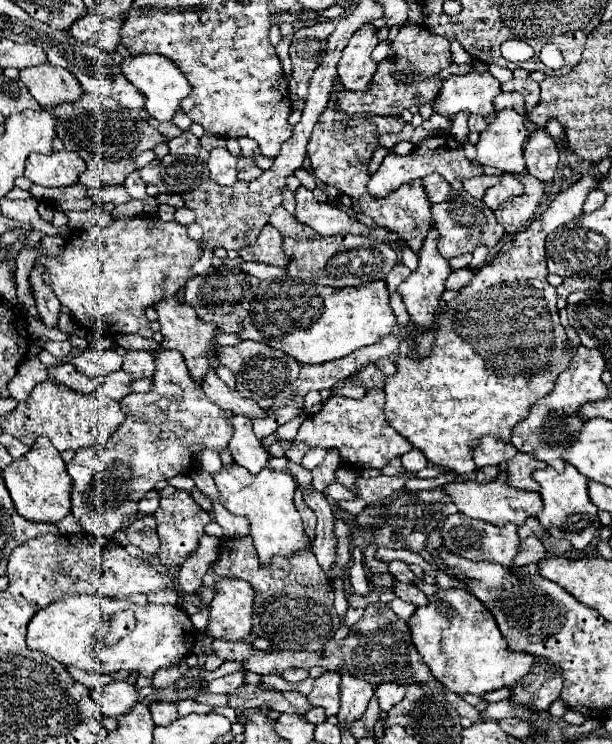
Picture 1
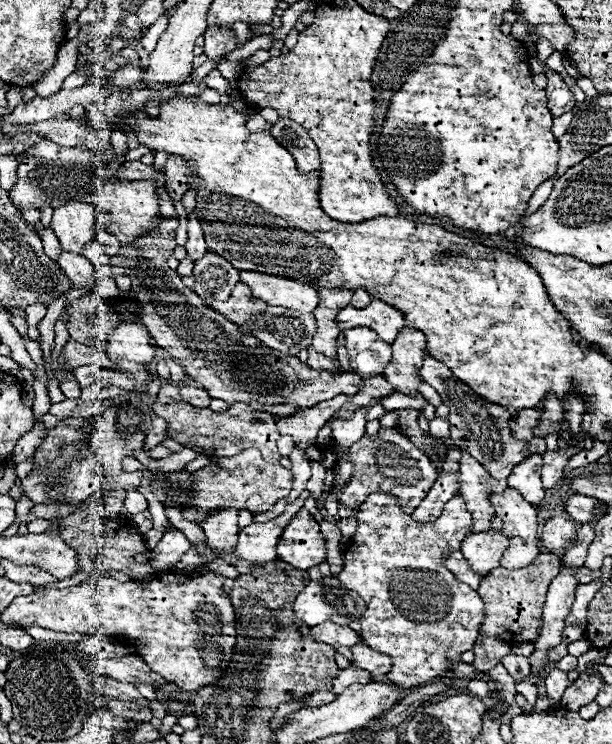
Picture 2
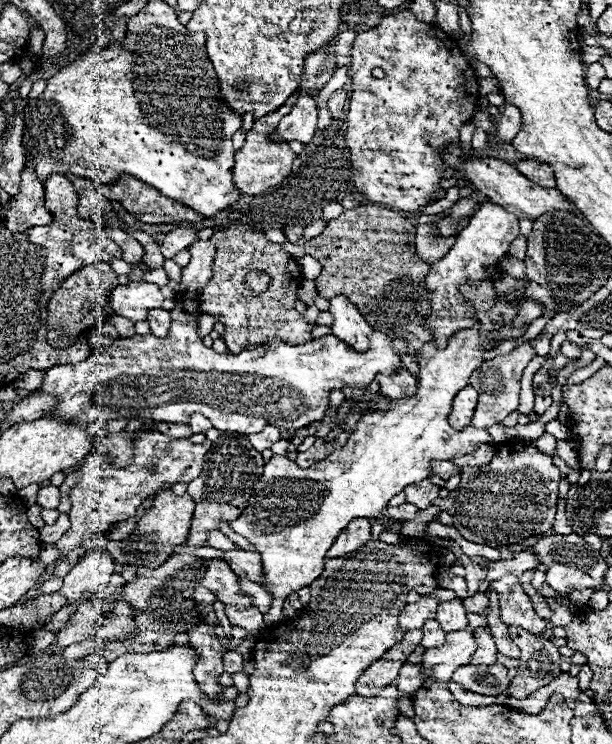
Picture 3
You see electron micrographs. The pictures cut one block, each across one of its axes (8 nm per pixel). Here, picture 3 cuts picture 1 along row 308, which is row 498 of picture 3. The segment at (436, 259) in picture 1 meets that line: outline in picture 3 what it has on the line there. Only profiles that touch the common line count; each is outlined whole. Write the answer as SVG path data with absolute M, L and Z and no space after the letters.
M424 480L422 484L414 484L410 488L406 488L406 500L414 506L418 506L420 510L432 506L432 502L438 498L440 486L434 486L430 480Z

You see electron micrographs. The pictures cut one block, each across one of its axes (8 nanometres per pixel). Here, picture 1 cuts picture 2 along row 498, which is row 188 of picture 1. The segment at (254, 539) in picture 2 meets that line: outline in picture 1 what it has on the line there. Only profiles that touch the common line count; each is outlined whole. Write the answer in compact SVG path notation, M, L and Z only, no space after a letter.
M298 186L294 192L296 198L296 212L294 218L312 230L316 230L322 236L336 236L336 234L356 234L356 236L366 236L366 238L378 238L386 240L388 230L378 226L370 230L366 224L352 220L344 210L332 206L332 204L320 204L312 196L312 192L304 186Z

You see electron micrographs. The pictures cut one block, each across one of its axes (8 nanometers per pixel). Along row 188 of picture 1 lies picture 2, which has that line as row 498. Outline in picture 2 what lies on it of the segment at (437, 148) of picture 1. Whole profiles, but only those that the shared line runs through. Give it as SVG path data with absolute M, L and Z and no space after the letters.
M376 492L370 494L368 500L358 508L356 518L358 530L356 536L352 536L348 542L348 552L344 554L344 568L338 580L346 588L356 590L366 600L368 610L358 620L362 624L362 640L372 650L392 658L392 668L386 674L390 684L402 690L428 684L448 670L446 660L460 662L460 654L472 650L484 620L484 604L478 592L472 590L468 584L458 582L454 574L444 568L446 556L460 550L462 540L470 534L472 516L466 510L462 496L454 496L446 502L442 516L436 522L420 526L412 520L410 514L402 512L394 496Z

